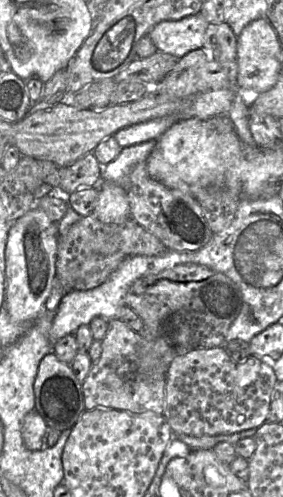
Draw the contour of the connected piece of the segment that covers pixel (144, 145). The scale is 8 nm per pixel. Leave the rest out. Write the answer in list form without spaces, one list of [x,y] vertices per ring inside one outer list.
[[[150,140],[123,147],[120,154],[108,164],[101,164],[101,179],[121,186],[128,193],[129,178],[132,169],[145,161],[155,146],[156,140]]]

